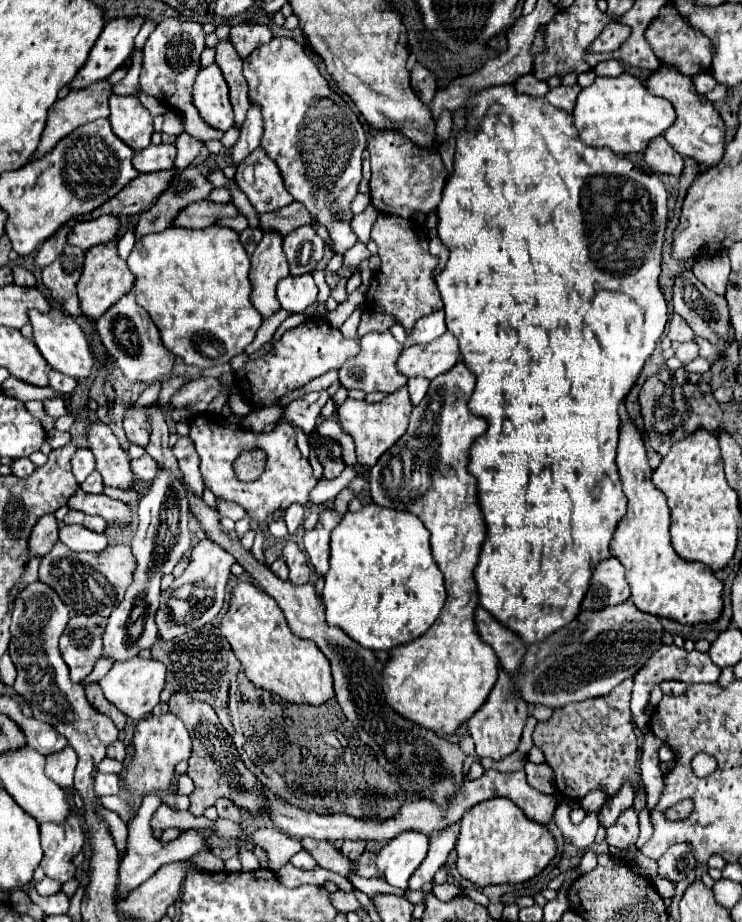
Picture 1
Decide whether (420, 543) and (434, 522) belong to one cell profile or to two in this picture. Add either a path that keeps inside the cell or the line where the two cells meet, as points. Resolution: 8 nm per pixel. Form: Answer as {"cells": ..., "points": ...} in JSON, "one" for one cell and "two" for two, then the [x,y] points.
{"cells":"two","points":[[380,506],[409,511],[422,521],[424,527],[430,532],[431,552],[434,561],[436,561],[440,571],[443,573],[447,591]]}

